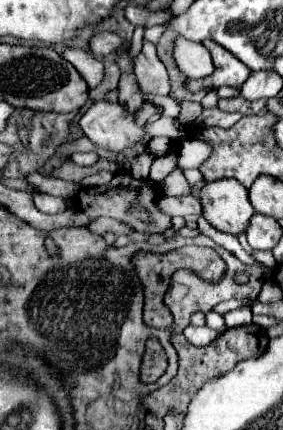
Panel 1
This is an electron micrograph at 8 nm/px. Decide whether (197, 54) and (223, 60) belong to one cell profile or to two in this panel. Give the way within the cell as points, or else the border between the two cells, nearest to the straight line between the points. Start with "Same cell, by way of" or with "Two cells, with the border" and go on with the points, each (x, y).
Two cells, with the border (188, 79), (205, 79), (214, 72), (215, 67), (210, 52), (206, 49), (203, 42)

